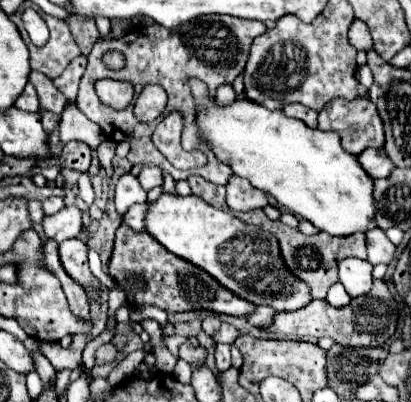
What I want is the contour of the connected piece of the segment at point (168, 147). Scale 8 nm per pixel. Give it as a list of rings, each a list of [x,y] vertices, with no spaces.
[[[174,111],[158,123],[158,127],[152,135],[152,141],[176,169],[204,167],[206,157],[200,151],[192,151],[192,153],[184,151],[180,145],[180,135],[182,135],[182,121],[180,121],[180,113]]]

